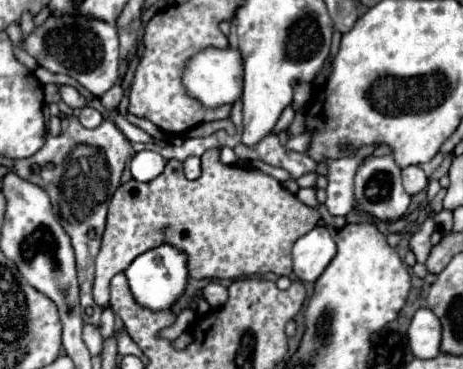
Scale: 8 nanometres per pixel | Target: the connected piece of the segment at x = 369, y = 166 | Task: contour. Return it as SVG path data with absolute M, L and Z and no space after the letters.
M369 157L361 163L355 175L355 201L359 201L361 209L369 211L373 217L385 223L397 221L407 213L411 197L401 185L401 169L395 165L393 157Z

